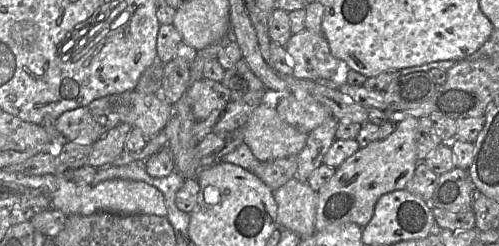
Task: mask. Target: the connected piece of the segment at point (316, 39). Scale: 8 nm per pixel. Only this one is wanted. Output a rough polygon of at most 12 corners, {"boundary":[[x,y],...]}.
{"boundary":[[293,34],[293,76],[330,80],[343,61],[323,34]]}

